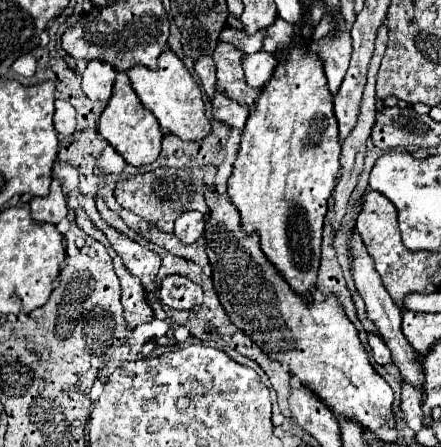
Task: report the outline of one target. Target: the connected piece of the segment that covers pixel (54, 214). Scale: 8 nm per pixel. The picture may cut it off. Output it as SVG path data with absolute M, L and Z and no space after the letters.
M54 178L52 186L50 186L50 194L44 196L44 198L40 198L40 196L32 198L30 200L30 208L32 208L32 218L34 220L58 224L68 214L66 196L62 192L62 184Z

